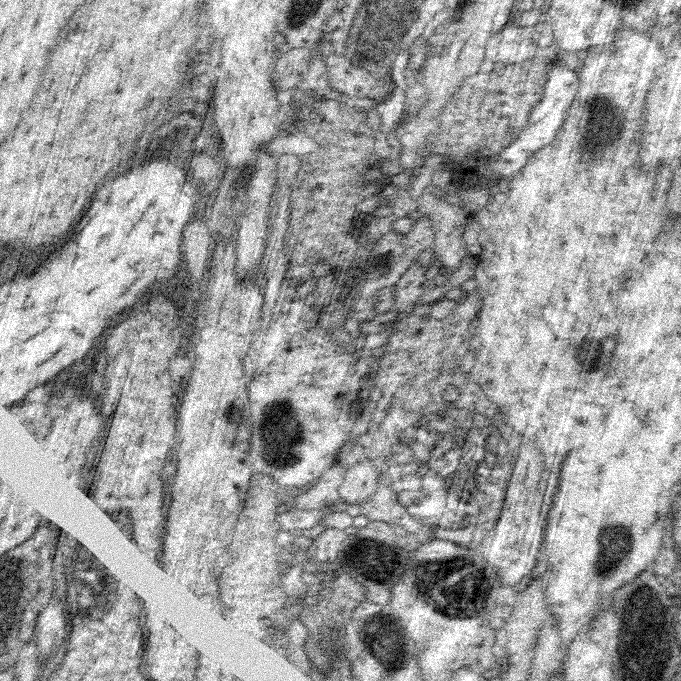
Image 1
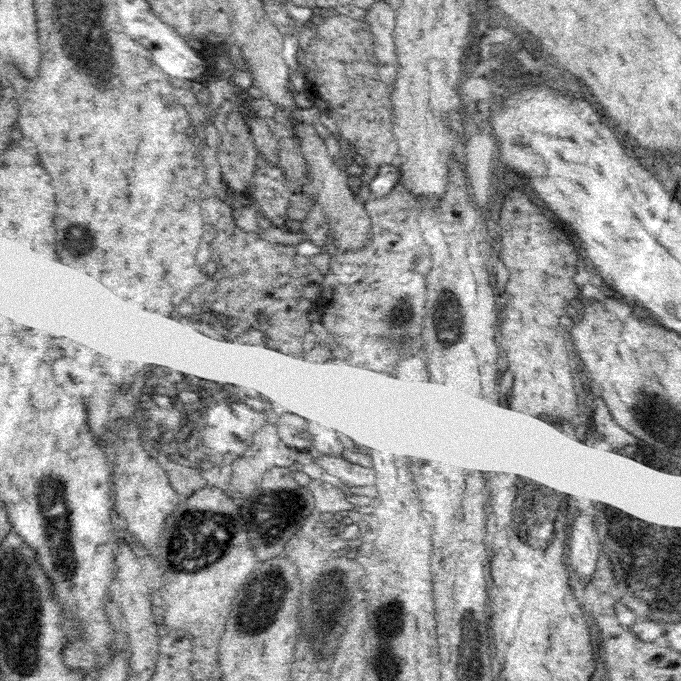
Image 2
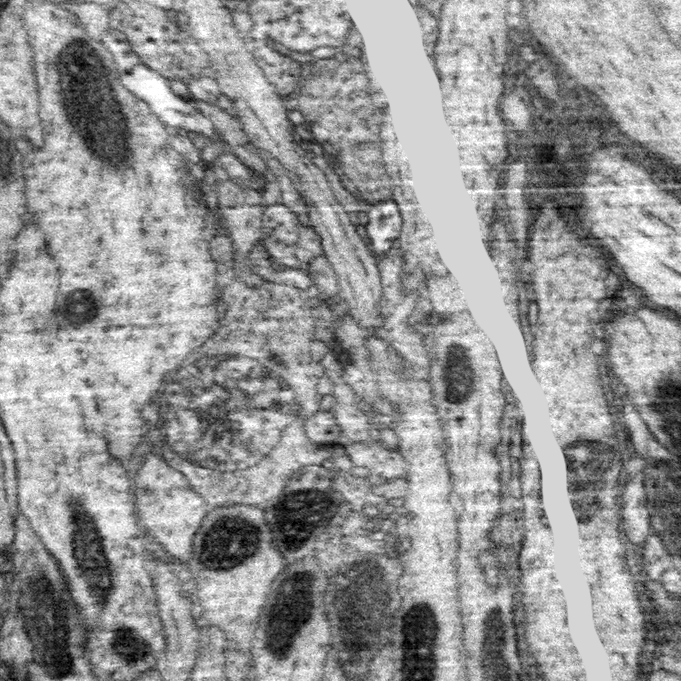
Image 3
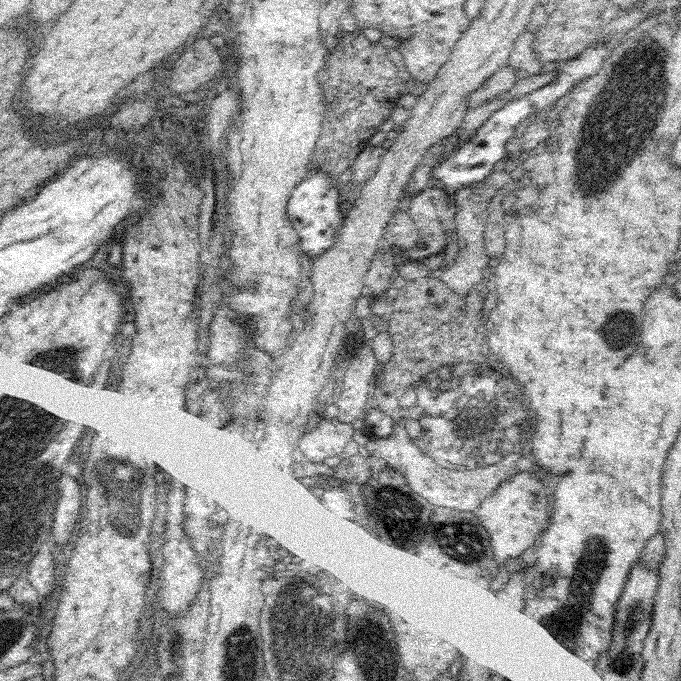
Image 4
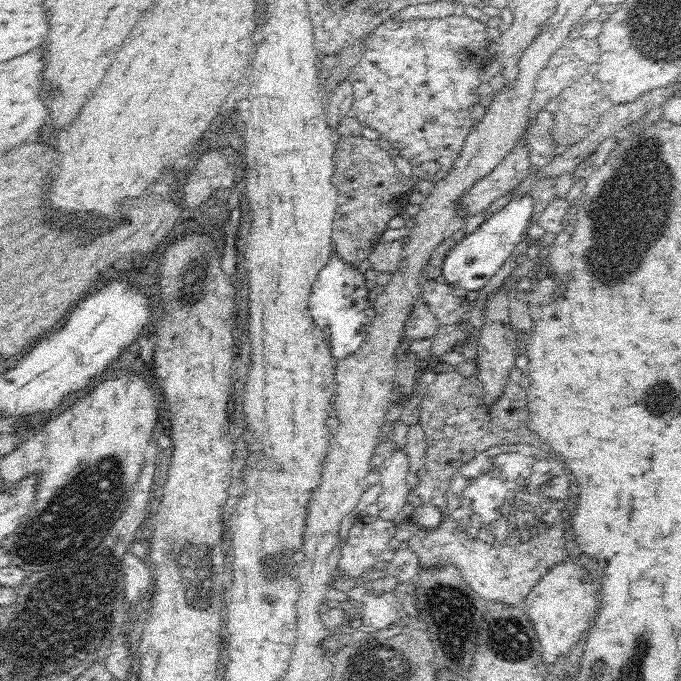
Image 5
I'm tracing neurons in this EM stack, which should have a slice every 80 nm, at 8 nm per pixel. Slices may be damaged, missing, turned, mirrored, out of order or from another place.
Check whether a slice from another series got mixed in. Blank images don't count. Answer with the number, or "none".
none

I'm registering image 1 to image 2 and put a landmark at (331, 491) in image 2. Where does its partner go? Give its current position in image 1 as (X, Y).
(324, 539)

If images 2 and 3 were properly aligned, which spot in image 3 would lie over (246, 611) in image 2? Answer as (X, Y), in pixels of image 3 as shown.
(281, 602)

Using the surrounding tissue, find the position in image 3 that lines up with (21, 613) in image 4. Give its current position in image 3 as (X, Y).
(667, 600)

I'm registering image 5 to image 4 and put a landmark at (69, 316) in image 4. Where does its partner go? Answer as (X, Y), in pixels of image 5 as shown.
(102, 437)

